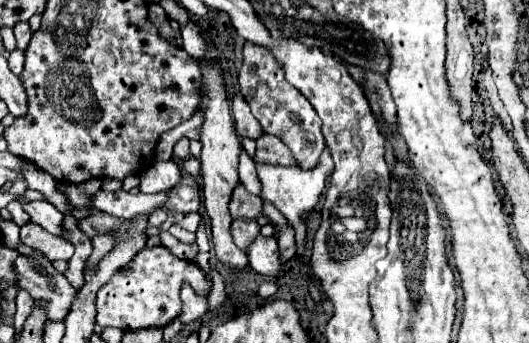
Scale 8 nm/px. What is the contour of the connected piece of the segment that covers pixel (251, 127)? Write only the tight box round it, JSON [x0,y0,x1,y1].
[231,94,263,140]

